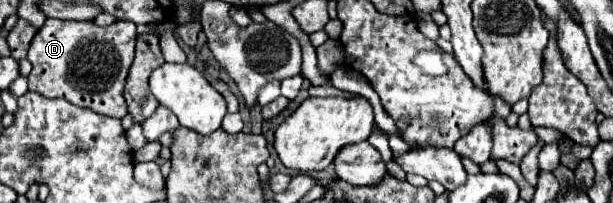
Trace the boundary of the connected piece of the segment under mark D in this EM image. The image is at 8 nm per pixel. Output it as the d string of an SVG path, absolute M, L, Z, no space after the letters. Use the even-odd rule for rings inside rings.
M48 18L28 46L26 58L32 64L28 90L48 98L64 98L80 108L90 108L110 118L124 118L128 110L122 90L134 60L134 44L136 24L128 20L96 26L94 22Z

